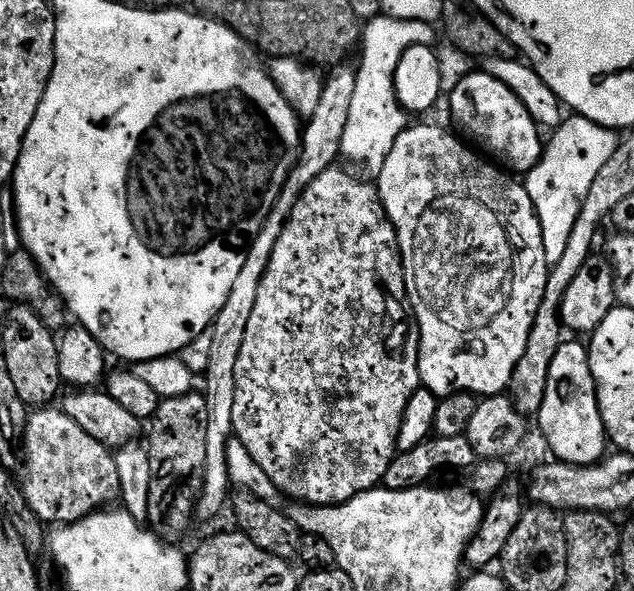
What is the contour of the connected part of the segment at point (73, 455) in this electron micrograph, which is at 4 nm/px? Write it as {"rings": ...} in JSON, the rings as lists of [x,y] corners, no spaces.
{"rings":[[[37,409],[30,414],[30,417],[25,422],[25,438],[23,440],[23,466],[20,468],[19,486],[22,494],[25,495],[25,503],[31,510],[41,518],[41,522],[46,525],[64,525],[66,523],[77,523],[80,519],[86,519],[88,515],[93,515],[99,510],[108,508],[112,499],[118,498],[119,475],[116,473],[116,461],[114,452],[108,447],[104,447],[99,441],[95,441],[95,437],[91,437],[91,433],[86,433],[79,425],[75,425],[75,421],[71,421],[71,417],[67,417],[64,410],[57,409]]]}

